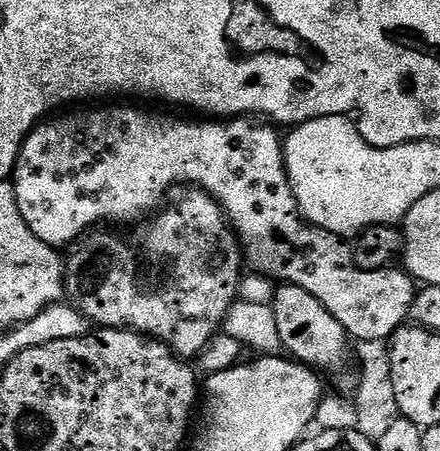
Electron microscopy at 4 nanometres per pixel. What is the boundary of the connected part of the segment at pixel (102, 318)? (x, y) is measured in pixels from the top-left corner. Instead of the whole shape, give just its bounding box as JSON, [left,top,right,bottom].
[65,184,243,360]

